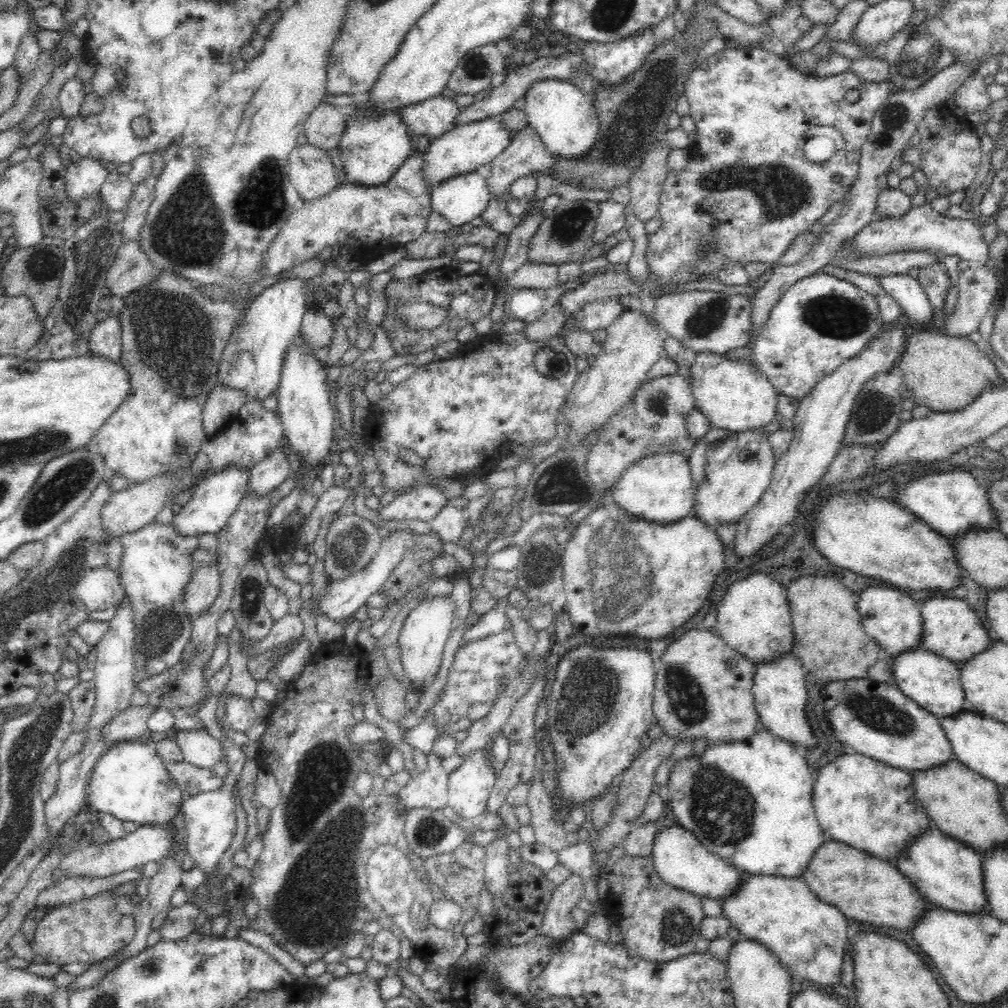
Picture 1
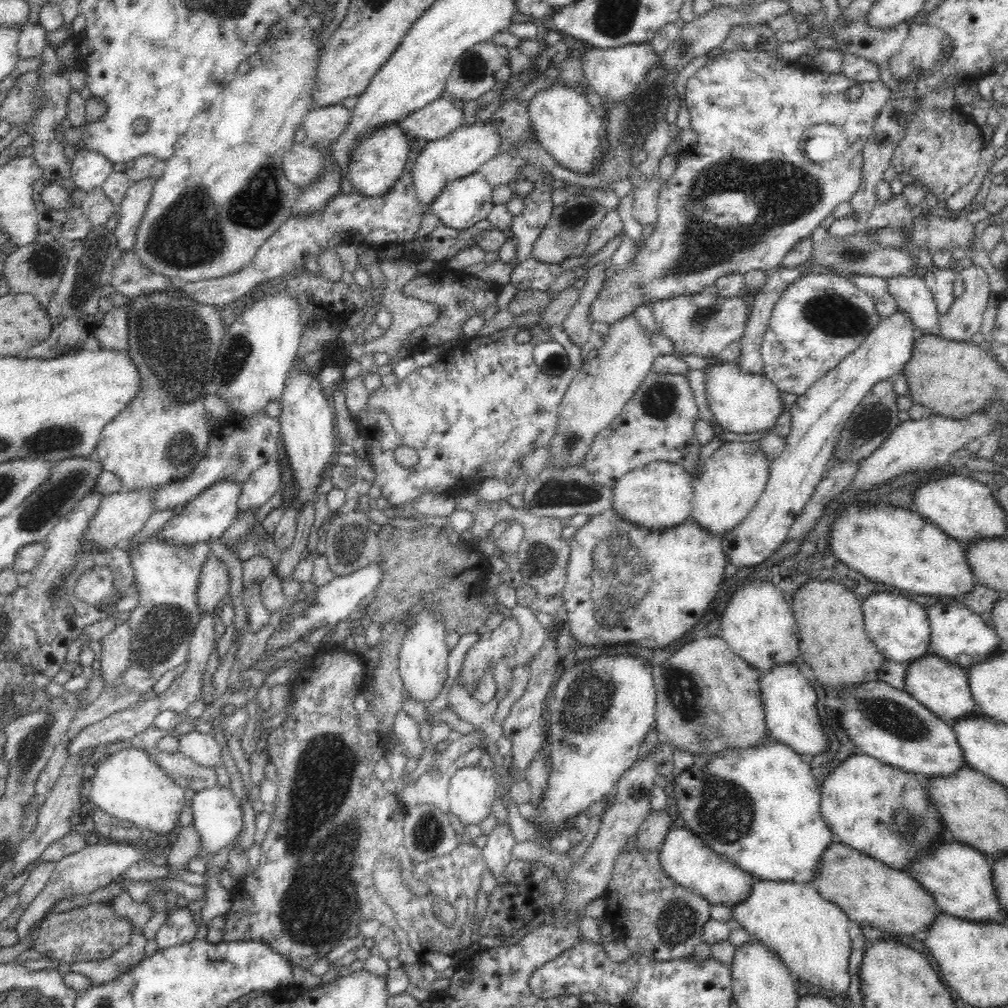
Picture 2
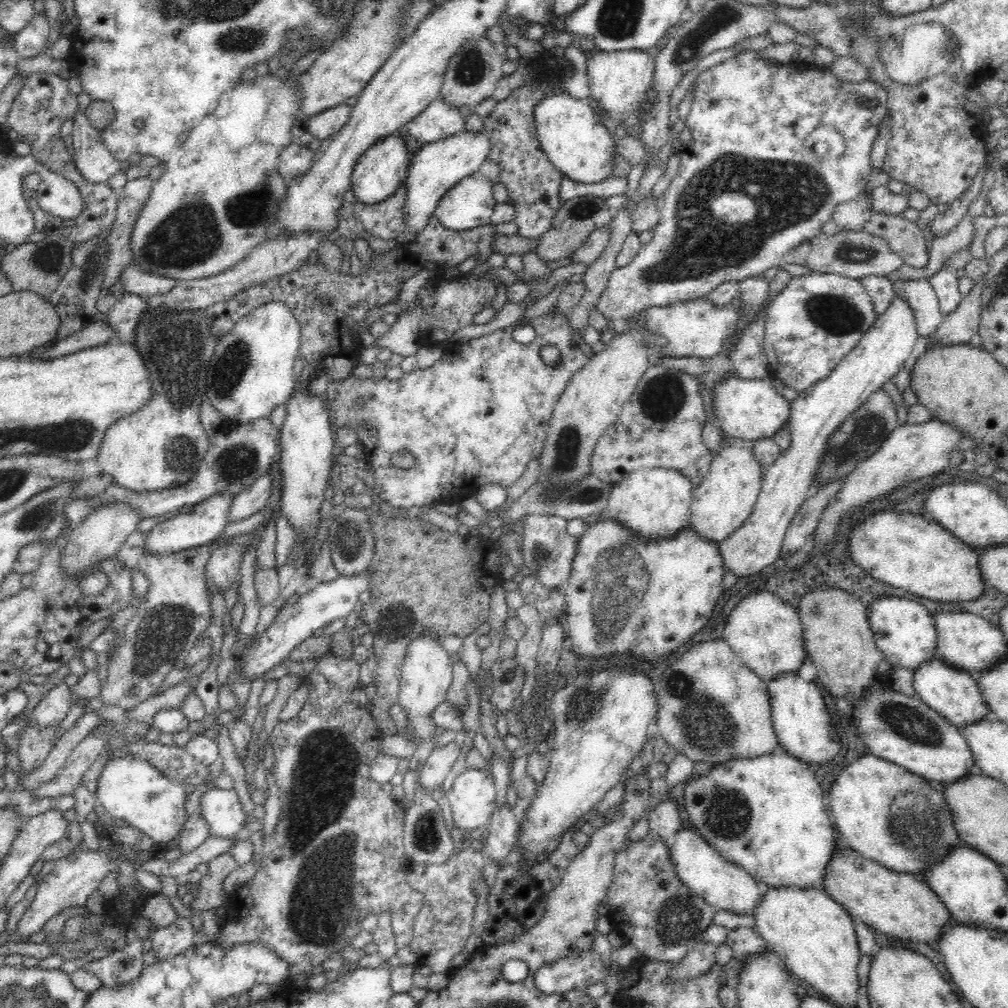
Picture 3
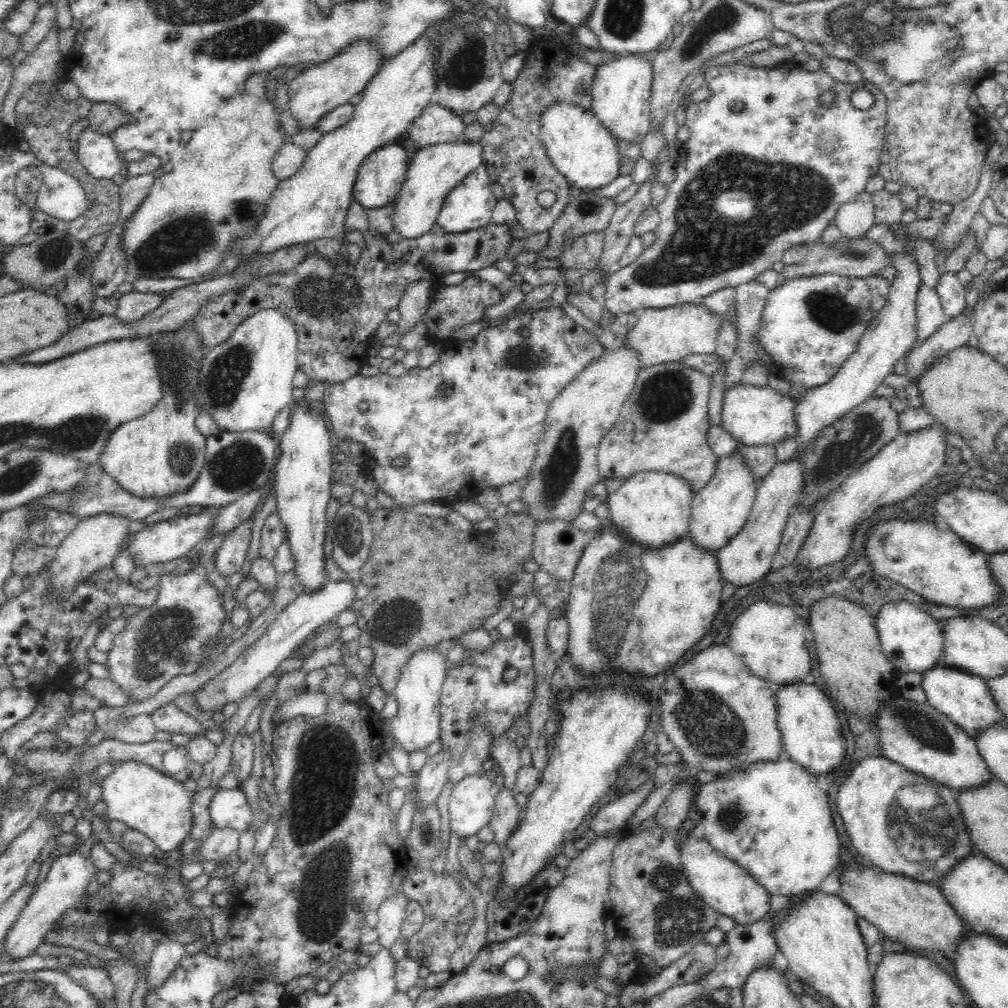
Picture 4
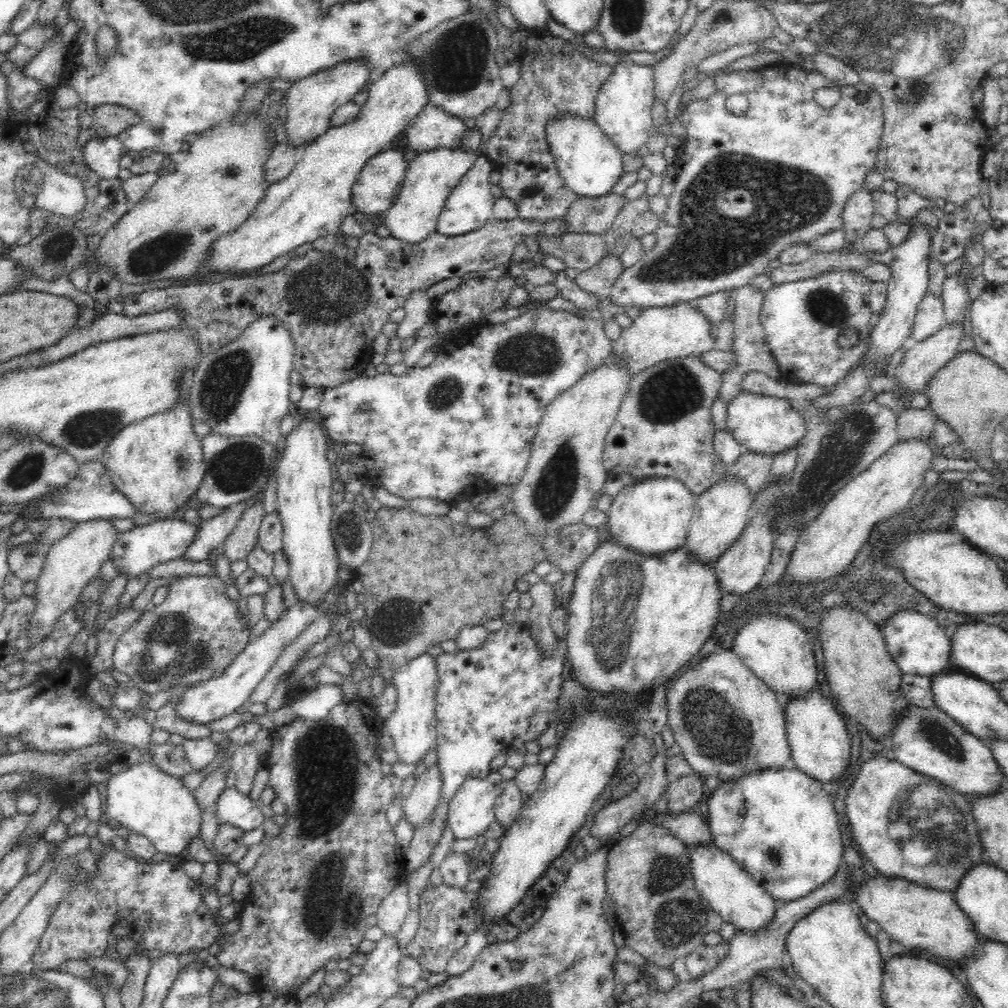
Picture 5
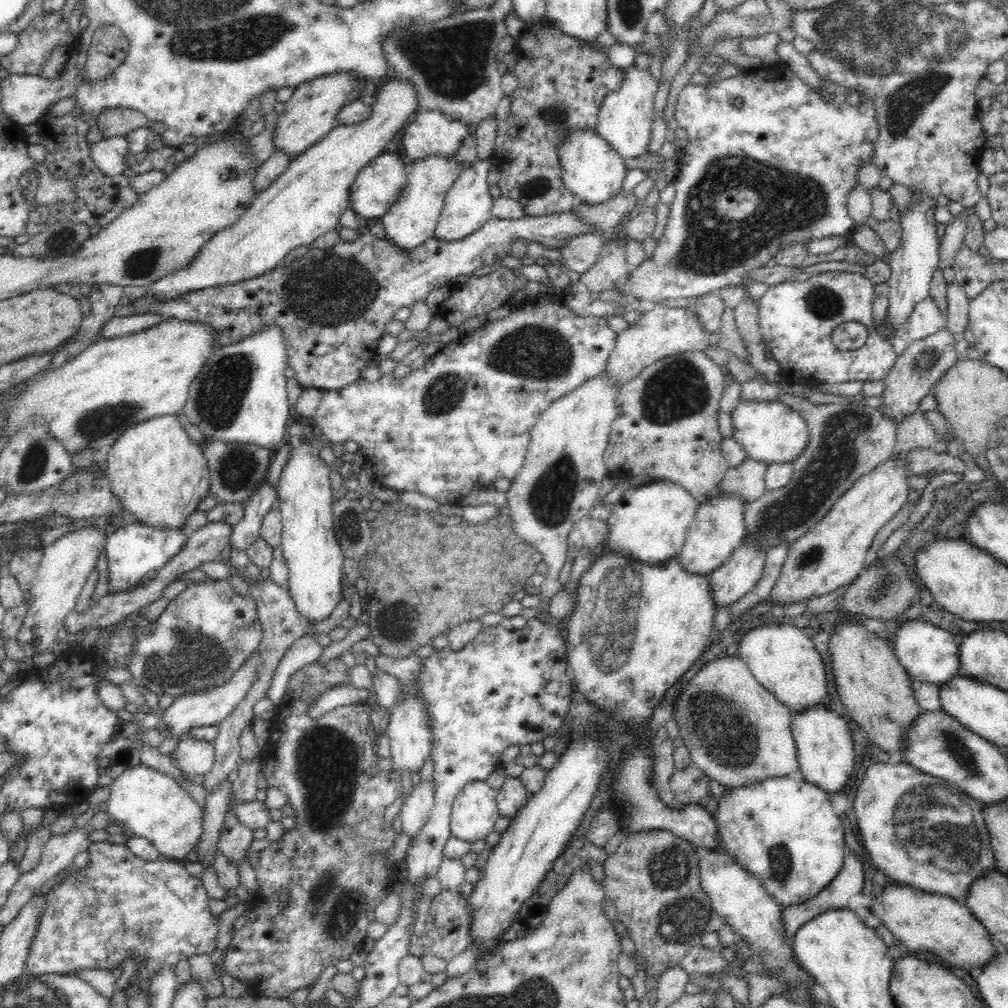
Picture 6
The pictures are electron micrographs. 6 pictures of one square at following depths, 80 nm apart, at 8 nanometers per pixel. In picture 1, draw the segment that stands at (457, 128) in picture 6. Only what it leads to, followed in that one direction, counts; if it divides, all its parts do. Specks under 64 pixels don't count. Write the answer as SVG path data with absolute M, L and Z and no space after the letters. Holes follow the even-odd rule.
M440 94L400 110L402 121L411 135L430 136L430 140L453 130L460 108L455 100Z

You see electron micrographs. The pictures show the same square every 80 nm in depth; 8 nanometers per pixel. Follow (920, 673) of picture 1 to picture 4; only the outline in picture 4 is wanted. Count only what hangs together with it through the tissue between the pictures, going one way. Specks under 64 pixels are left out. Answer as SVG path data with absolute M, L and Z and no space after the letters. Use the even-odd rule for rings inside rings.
M938 663L934 664L930 670L924 670L921 673L920 686L929 705L946 715L953 724L971 737L980 730L987 730L999 723L1007 723L1000 715L1000 709L994 703L992 695L988 693L986 681L975 674L965 673Z

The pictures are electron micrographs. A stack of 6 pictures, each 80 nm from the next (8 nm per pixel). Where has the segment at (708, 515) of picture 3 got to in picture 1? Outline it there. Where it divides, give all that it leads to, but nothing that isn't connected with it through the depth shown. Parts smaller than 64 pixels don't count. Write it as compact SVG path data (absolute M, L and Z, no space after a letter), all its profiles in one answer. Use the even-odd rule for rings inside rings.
M765 426L732 432L725 438L710 441L704 446L706 464L704 479L695 488L693 514L715 528L722 522L737 522L762 498L769 487L777 457L769 442Z

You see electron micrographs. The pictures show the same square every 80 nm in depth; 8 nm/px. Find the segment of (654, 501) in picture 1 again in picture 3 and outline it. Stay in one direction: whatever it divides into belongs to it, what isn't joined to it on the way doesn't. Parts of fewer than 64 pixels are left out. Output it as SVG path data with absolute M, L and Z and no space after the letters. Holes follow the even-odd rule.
M672 468L638 469L611 484L608 506L603 516L610 516L626 528L646 538L670 538L690 526L693 484Z

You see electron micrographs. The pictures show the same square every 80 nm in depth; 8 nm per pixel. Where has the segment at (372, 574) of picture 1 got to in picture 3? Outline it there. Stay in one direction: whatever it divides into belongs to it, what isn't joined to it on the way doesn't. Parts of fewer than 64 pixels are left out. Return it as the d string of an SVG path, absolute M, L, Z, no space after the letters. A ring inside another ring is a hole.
M367 571L350 576L340 575L334 580L316 583L308 594L301 596L296 604L282 608L280 615L276 616L270 627L261 634L258 644L248 650L248 654L244 656L244 668L240 670L240 674L250 680L252 676L270 671L273 666L289 657L294 646L316 635L331 622L345 619L354 612L354 606L359 602L361 594L370 590L370 583L371 576Z

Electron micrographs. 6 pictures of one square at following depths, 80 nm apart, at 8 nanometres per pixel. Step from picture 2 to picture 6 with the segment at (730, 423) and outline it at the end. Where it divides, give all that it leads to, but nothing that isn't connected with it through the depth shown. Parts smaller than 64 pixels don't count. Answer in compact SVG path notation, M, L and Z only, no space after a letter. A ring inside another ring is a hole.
M740 400L730 412L732 434L738 444L754 460L772 462L794 462L808 444L808 425L798 411L794 411L780 400Z

